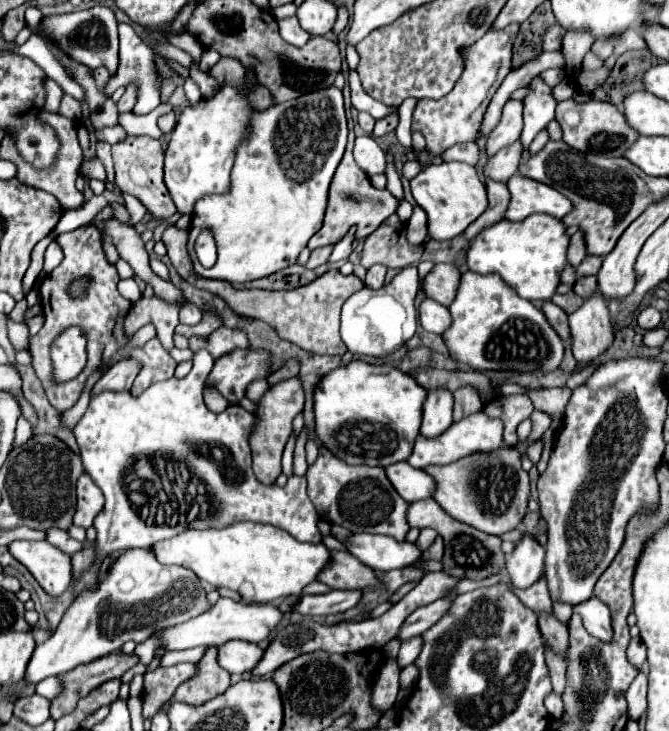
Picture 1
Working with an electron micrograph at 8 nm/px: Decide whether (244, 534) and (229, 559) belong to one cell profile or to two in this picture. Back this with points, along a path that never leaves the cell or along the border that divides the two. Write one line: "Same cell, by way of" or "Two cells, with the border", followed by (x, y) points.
Same cell, by way of (235, 553)

